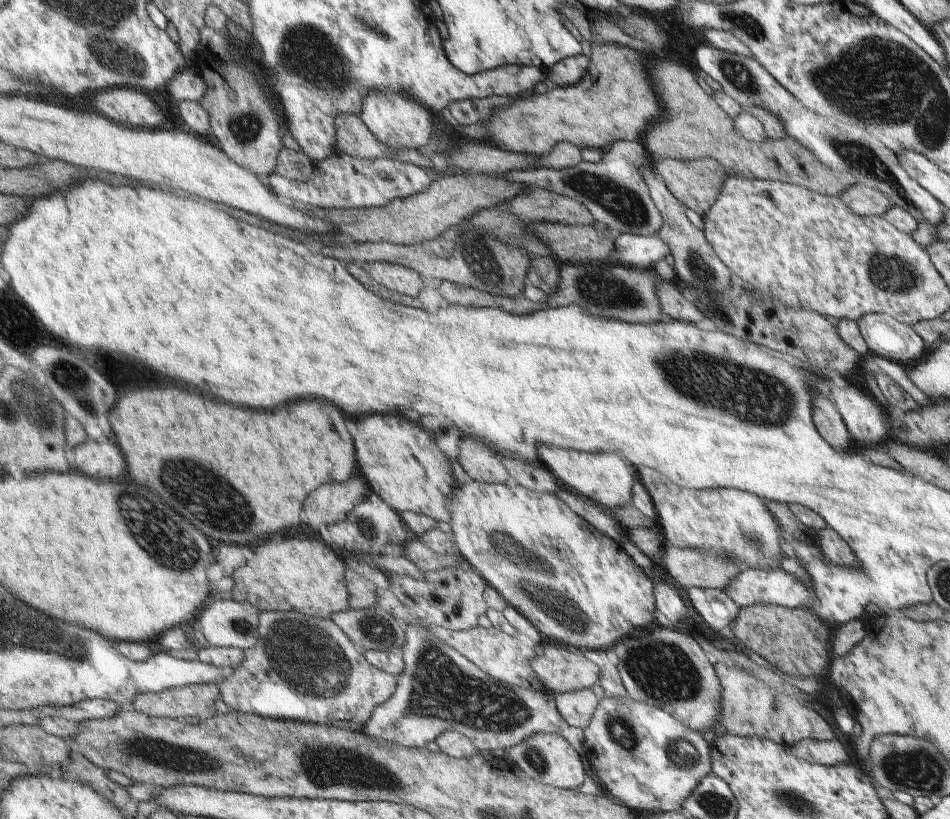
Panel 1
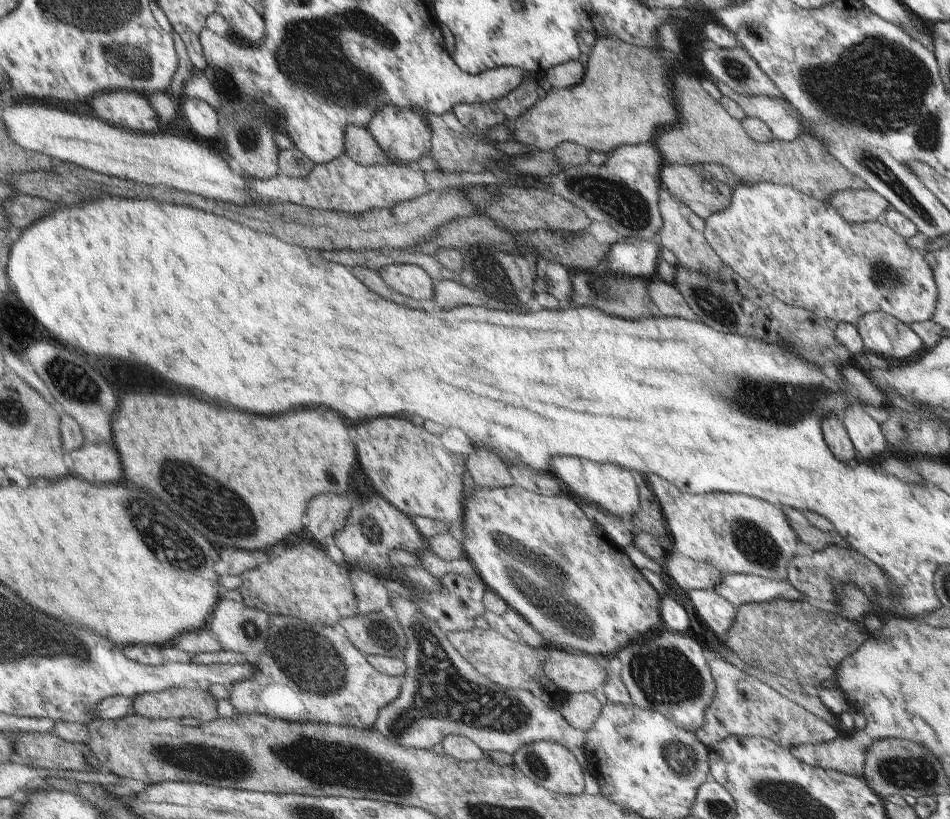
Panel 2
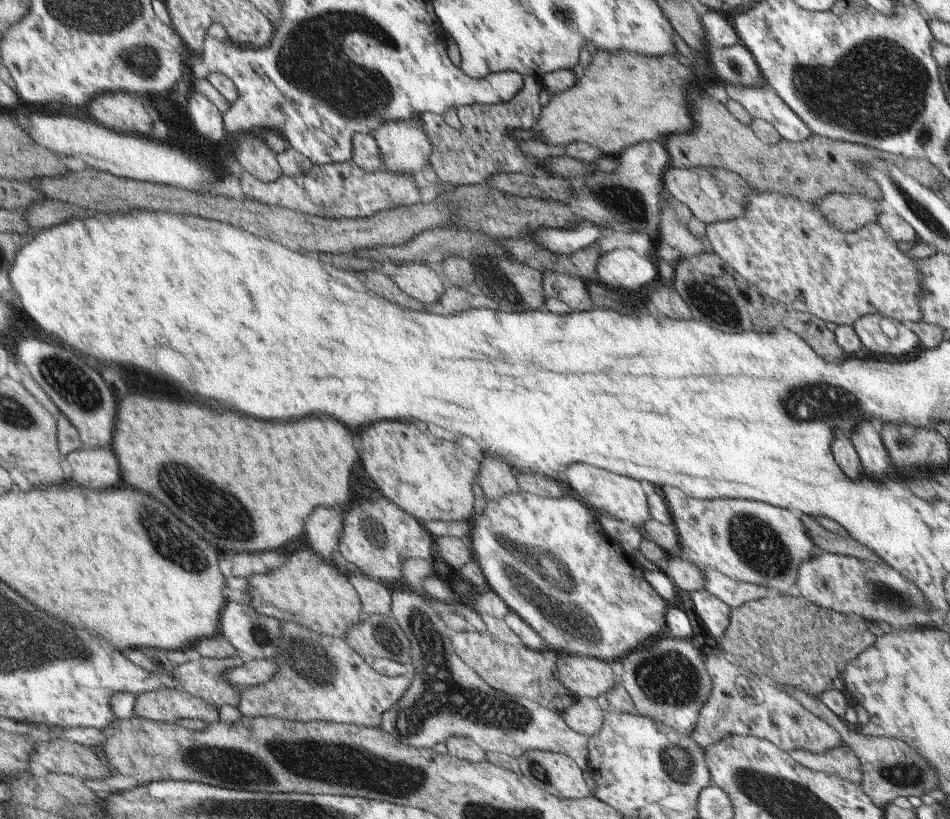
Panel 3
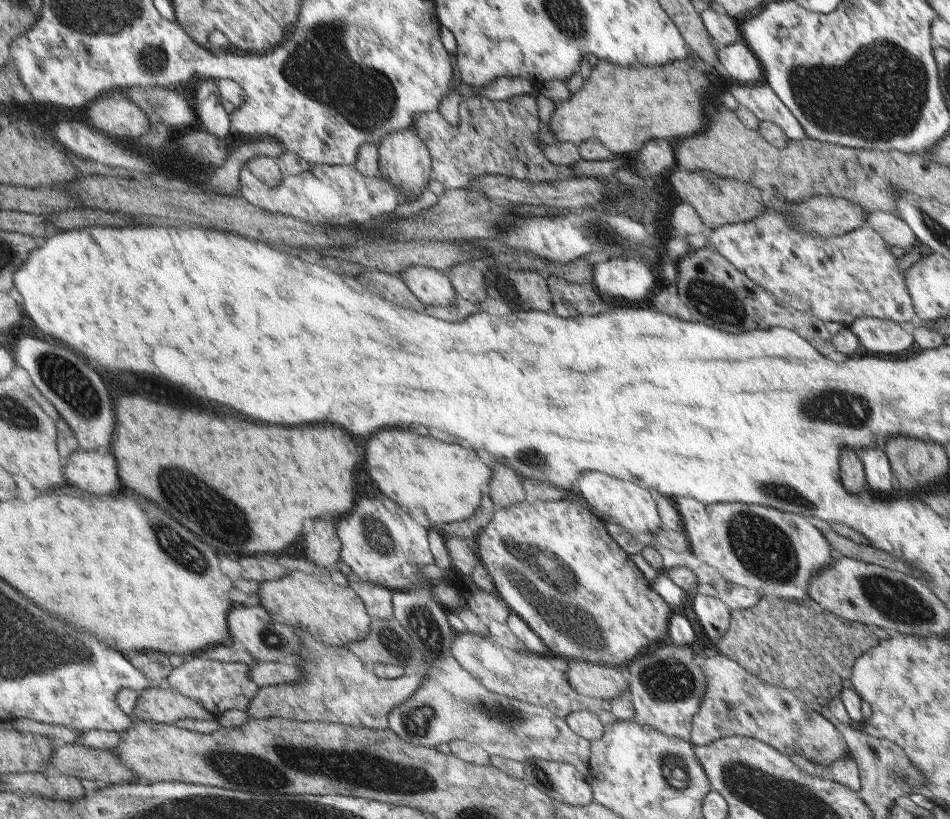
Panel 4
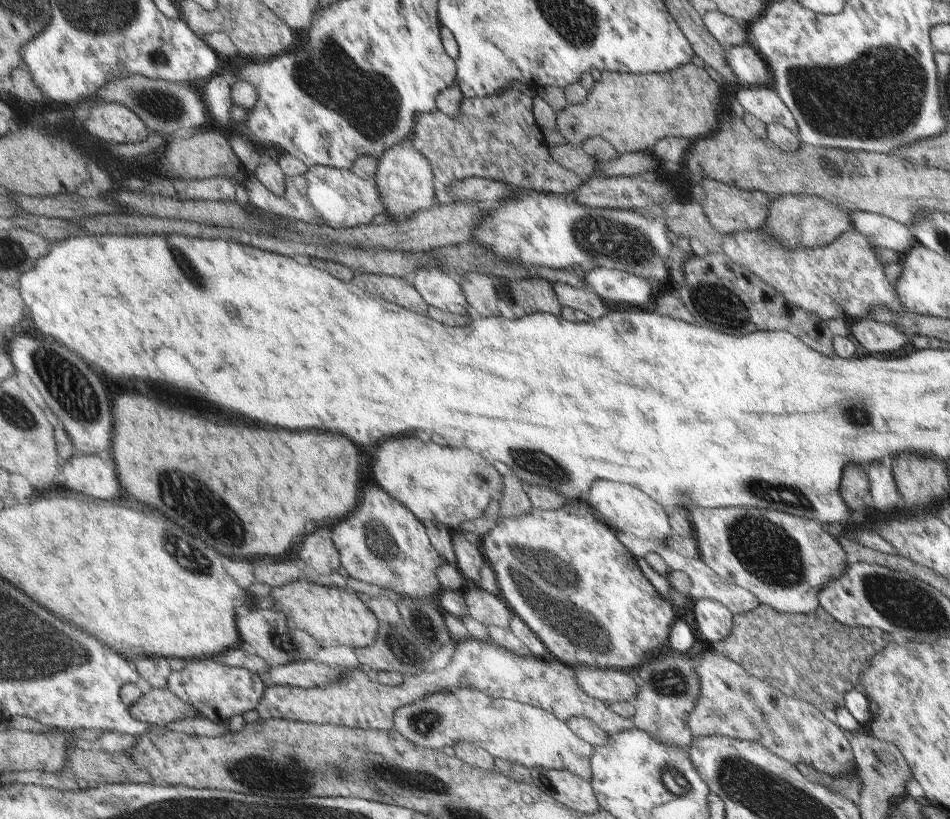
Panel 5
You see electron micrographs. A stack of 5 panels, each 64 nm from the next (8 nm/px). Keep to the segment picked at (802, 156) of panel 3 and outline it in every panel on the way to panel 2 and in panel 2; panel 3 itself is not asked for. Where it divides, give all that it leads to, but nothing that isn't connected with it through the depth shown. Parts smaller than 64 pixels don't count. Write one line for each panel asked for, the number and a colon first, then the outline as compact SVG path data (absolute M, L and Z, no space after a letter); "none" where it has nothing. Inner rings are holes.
2: M679 68L671 70L671 98L675 104L675 112L679 112L679 118L675 124L665 126L663 130L659 128L657 134L653 136L651 144L657 148L657 152L661 154L661 162L663 164L679 164L679 166L693 166L693 164L719 164L723 168L729 168L735 176L737 182L743 184L783 184L783 186L791 186L797 188L801 192L805 192L807 196L815 198L815 200L829 200L833 194L839 192L847 192L847 190L865 190L867 184L851 174L849 170L841 168L841 164L837 160L833 160L825 148L821 146L821 142L817 142L811 136L797 136L791 142L783 142L783 140L771 140L767 144L755 144L755 140L751 136L747 136L747 132L743 130L743 126L739 126L737 120L733 120L721 106L717 100L713 100L707 92L703 92L703 88L699 86L699 82L691 76L687 76L685 72L679 72Z

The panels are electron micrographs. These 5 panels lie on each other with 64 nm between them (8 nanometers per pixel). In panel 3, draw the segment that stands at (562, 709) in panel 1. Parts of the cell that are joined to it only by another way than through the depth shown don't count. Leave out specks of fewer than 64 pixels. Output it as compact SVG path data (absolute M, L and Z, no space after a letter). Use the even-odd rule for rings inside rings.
M575 698L575 704L565 708L561 716L571 730L591 738L603 724L605 712L599 708L595 698Z

